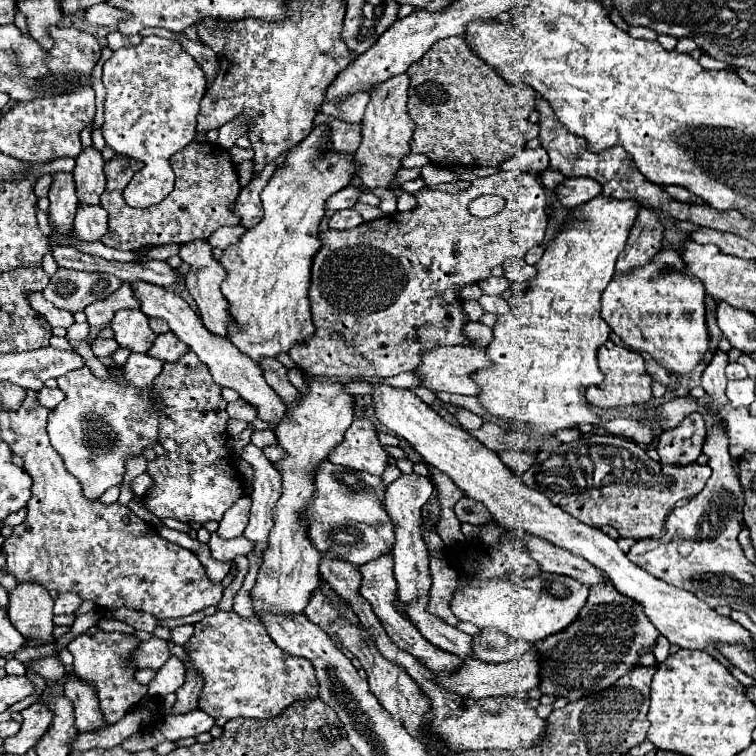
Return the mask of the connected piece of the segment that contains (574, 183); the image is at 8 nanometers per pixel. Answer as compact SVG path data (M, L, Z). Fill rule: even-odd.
M586 177L564 179L562 185L558 185L558 189L556 189L556 197L562 203L562 207L566 207L566 209L578 207L578 205L594 199L598 193L602 193L602 187L590 177L588 179Z

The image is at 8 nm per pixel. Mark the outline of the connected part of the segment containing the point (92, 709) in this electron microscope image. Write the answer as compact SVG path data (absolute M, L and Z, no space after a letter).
M70 673L68 681L64 685L64 695L74 703L76 727L80 733L98 731L98 729L108 727L102 721L102 713L98 709L98 695L92 685L80 681L74 673Z

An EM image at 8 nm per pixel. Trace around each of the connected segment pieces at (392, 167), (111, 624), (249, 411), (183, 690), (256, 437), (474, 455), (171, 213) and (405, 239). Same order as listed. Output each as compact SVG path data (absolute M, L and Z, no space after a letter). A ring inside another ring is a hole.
M396 75L384 83L378 83L374 93L370 95L370 103L366 105L366 113L362 119L362 143L356 151L356 161L362 163L362 169L358 171L362 189L388 189L396 173L402 169L402 157L410 153L410 141L416 125L406 111L408 83L408 75Z
M102 617L102 619L96 623L96 627L105 632L116 631L121 633L135 633L135 629L132 626L114 618L108 619L106 617Z
M244 399L228 403L226 411L232 419L240 419L240 421L246 421L246 423L252 423L258 417L258 411L252 405L248 405L248 401L244 401Z
M188 669L184 685L176 691L178 701L172 709L172 713L186 713L186 711L198 709L198 697L202 693L202 685L204 685L202 677L194 669Z
M254 431L252 435L252 445L256 445L258 449L264 449L268 445L276 445L278 443L278 437L274 431Z
M376 383L372 397L374 397L378 421L384 427L388 427L396 437L406 439L424 457L428 465L434 465L438 471L446 473L458 487L462 487L466 497L484 503L486 509L496 519L496 523L500 523L506 529L526 531L534 537L540 537L556 547L562 547L578 557L584 557L594 567L602 569L612 581L612 585L616 587L616 591L642 605L644 615L660 631L660 635L664 635L672 645L678 645L682 649L704 651L720 641L730 645L738 643L738 645L746 645L746 649L754 649L754 643L750 641L750 633L742 625L734 623L730 617L718 615L694 593L672 587L656 579L654 575L646 573L642 567L638 567L626 557L626 553L618 547L616 539L610 539L606 533L580 523L578 519L570 517L566 511L552 505L542 493L520 483L518 477L500 461L496 451L484 447L476 437L472 437L464 429L446 423L412 391L394 389Z
M194 141L190 147L182 149L182 153L170 157L170 165L176 173L174 191L158 205L132 209L124 203L124 197L120 195L134 173L142 169L142 163L126 155L114 155L110 161L106 161L106 191L100 197L100 205L104 205L104 209L108 211L108 233L102 237L102 243L106 247L138 251L168 243L184 245L194 239L208 239L222 225L238 225L238 217L232 215L228 205L232 203L232 197L238 197L240 183L236 167L230 163L230 155L224 147L216 143Z
M498 171L490 177L474 179L472 185L458 195L430 187L422 189L418 195L418 207L404 215L394 213L392 217L386 215L354 229L328 229L320 233L322 249L316 253L312 263L308 293L316 332L295 344L289 351L290 357L308 375L366 379L394 377L398 373L412 371L420 365L422 351L426 349L438 345L468 345L470 341L462 335L468 319L462 311L458 289L490 277L490 271L506 259L524 257L530 247L542 243L546 231L544 209L546 193L536 177L530 173ZM480 195L502 195L506 207L488 219L472 217L468 203Z

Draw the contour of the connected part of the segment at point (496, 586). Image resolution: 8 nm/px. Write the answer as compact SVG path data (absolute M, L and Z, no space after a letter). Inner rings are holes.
M542 573L540 577L534 577L534 579L526 579L526 581L482 581L482 579L474 579L472 585L468 585L466 589L462 589L460 593L454 595L452 603L450 603L450 609L452 613L460 619L460 621L468 621L468 623L474 623L479 628L479 632L482 629L500 629L502 633L514 637L514 639L522 639L526 643L530 643L530 647L536 643L536 641L542 641L546 639L548 635L554 635L554 633L560 633L564 631L580 613L580 609L586 605L586 599L588 599L588 589L586 585L570 579L570 577L562 577L562 575L550 575L550 573Z

